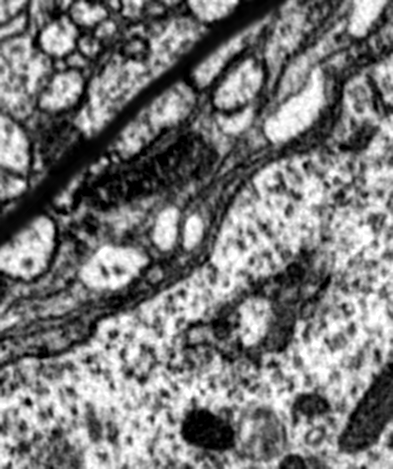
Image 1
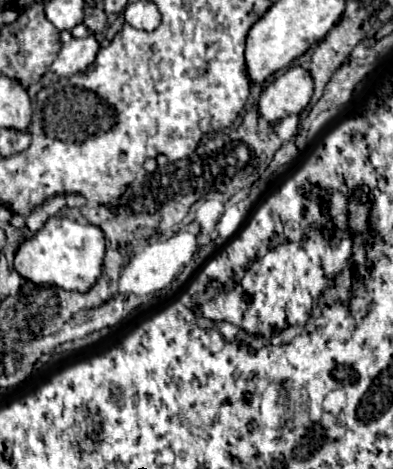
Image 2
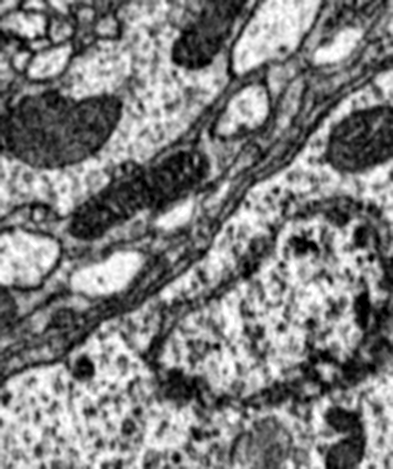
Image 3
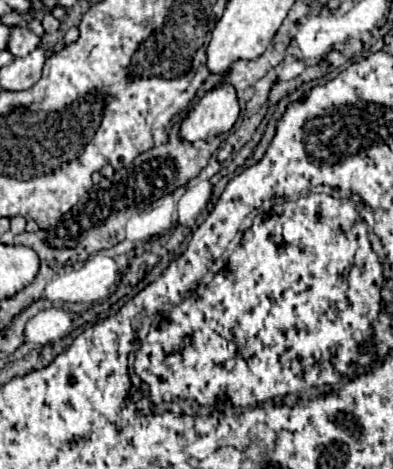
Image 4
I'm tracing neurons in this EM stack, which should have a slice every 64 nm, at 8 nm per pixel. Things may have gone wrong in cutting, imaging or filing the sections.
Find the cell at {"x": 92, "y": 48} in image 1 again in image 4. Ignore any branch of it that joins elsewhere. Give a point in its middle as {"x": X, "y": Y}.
{"x": 22, "y": 41}

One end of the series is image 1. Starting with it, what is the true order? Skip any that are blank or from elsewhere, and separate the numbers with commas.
1, 2, 3, 4

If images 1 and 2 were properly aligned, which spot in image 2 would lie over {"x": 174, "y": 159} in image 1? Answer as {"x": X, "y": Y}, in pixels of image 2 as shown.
{"x": 221, "y": 162}

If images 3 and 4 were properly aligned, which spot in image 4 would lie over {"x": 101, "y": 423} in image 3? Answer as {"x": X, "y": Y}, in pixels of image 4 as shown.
{"x": 93, "y": 433}

